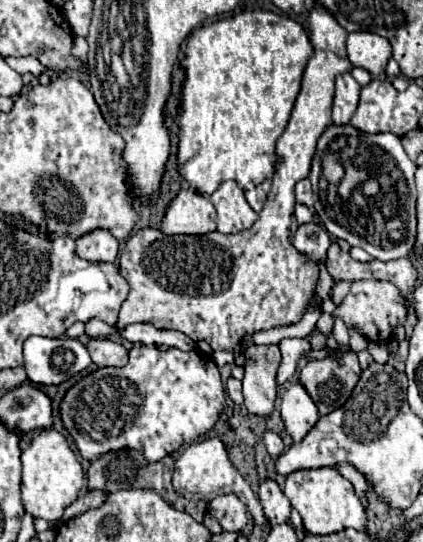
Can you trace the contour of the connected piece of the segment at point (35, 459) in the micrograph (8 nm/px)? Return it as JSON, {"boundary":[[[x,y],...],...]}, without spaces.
{"boundary":[[[45,428],[35,432],[31,444],[21,454],[23,462],[23,480],[21,480],[21,496],[25,510],[35,518],[59,520],[65,508],[77,500],[79,490],[85,482],[83,468],[71,450],[69,442],[55,428]]]}

